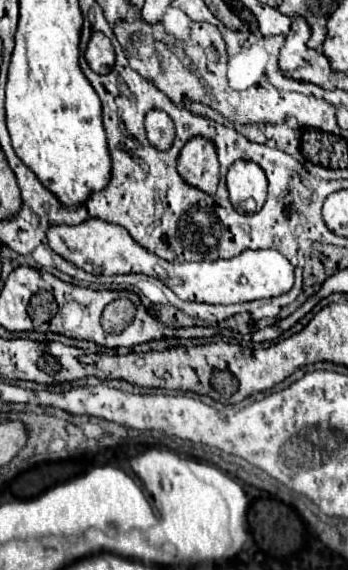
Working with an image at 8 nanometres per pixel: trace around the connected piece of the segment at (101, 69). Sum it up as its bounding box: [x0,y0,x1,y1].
[85,33,115,75]

